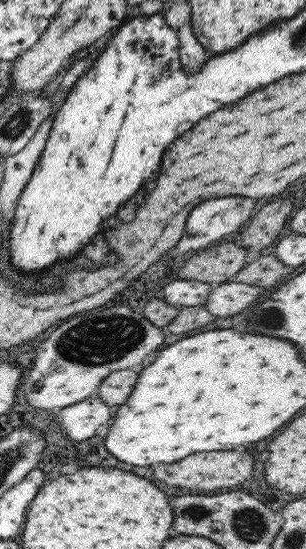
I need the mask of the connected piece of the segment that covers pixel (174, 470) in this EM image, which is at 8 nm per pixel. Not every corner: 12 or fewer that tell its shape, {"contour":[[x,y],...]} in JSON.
{"contour":[[201,452],[157,464],[153,476],[187,490],[227,490],[253,474],[247,452]]}

